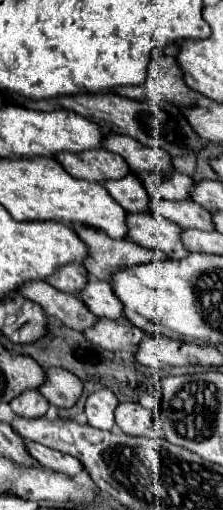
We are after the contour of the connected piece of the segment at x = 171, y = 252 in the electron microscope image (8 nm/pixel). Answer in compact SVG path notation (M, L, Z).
M127 214L129 238L145 248L161 250L169 258L185 258L189 256L181 242L181 228L171 224L171 220L157 214Z

